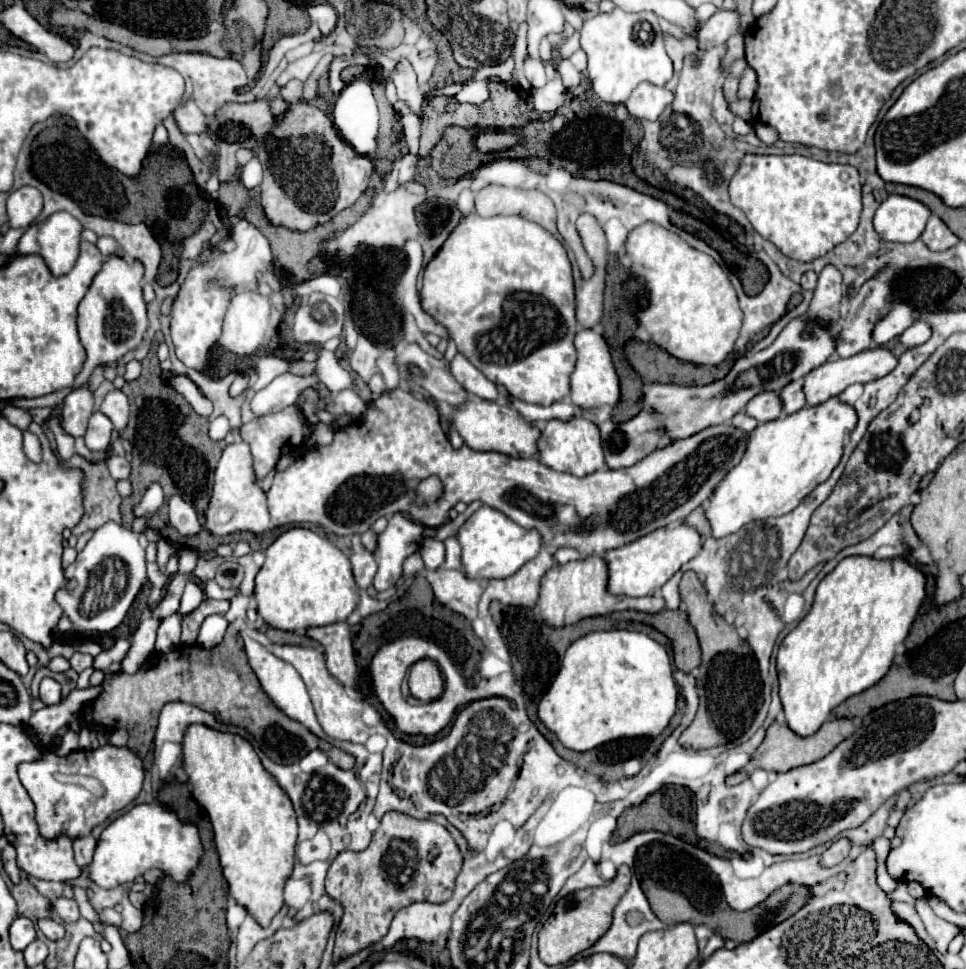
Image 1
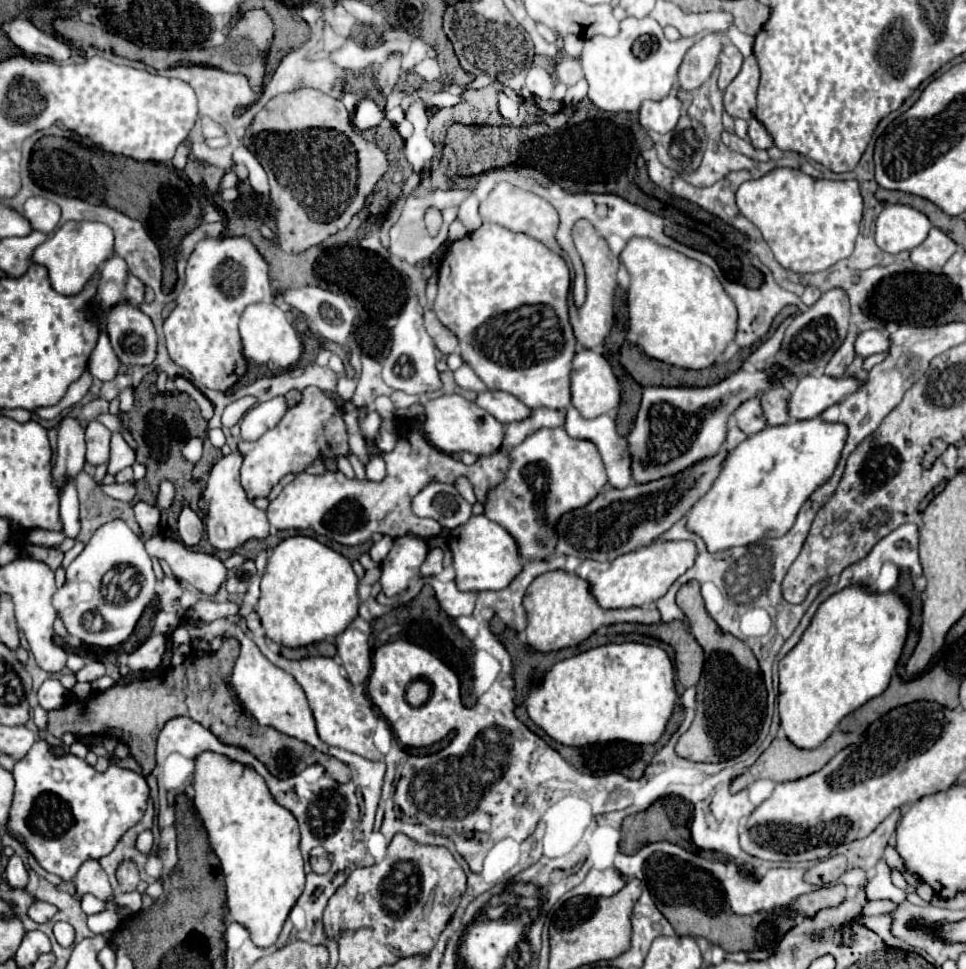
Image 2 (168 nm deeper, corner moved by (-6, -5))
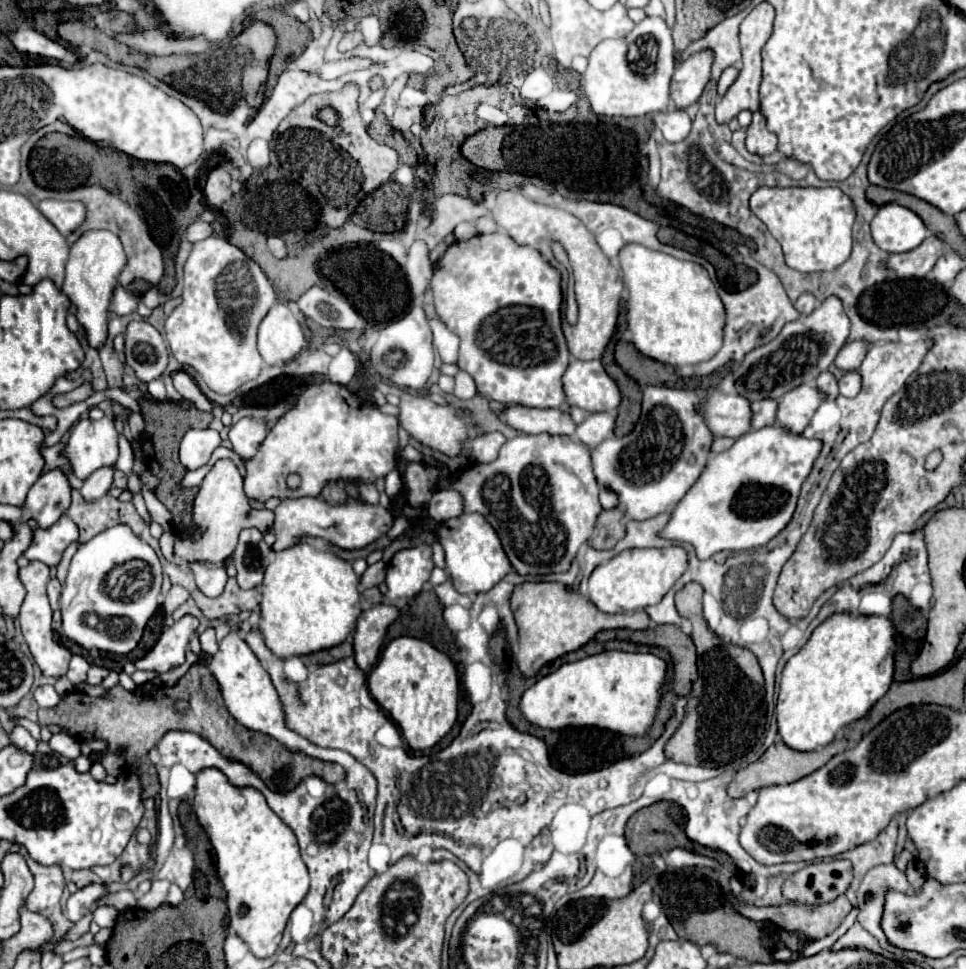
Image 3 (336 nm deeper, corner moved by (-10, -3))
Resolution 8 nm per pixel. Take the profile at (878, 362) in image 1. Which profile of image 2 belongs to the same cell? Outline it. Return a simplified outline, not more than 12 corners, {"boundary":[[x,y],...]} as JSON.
{"boundary":[[805,375],[789,401],[791,419],[821,415],[865,381]]}

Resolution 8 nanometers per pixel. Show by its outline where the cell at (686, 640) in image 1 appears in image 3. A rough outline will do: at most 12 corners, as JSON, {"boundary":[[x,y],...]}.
{"boundary":[[677,625],[601,631],[625,639],[669,651],[673,691],[685,697],[697,679],[697,651]]}

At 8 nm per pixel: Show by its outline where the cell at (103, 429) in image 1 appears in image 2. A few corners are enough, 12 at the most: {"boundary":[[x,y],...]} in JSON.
{"boundary":[[99,423],[87,425],[87,463],[109,459],[111,431]]}

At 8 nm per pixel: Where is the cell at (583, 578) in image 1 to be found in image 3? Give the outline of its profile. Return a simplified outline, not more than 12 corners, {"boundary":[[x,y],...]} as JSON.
{"boundary":[[521,583],[509,603],[525,677],[599,631],[647,629],[561,583]]}

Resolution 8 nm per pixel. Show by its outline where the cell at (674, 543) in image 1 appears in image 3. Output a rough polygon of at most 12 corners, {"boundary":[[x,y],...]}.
{"boundary":[[683,547],[625,549],[595,567],[603,613],[645,609],[687,567]]}

